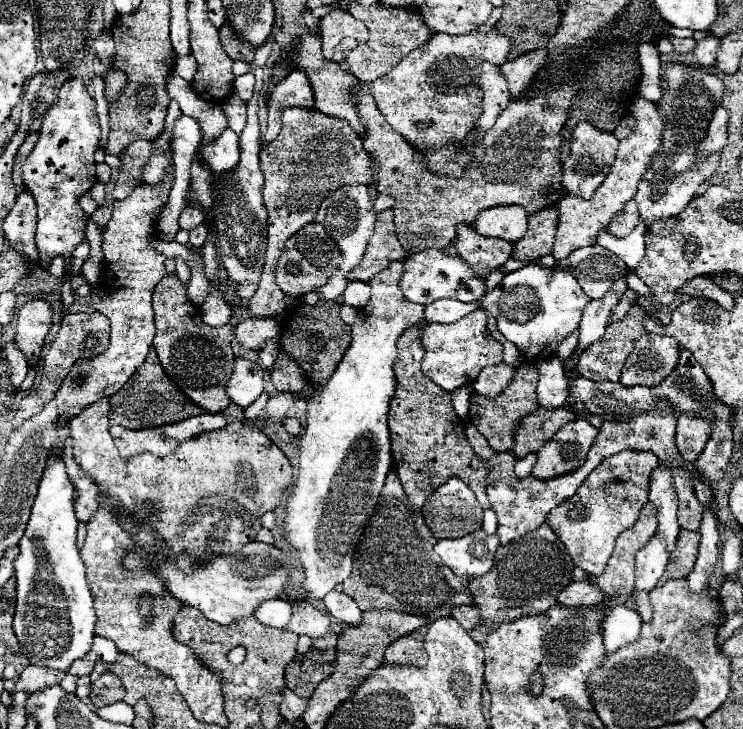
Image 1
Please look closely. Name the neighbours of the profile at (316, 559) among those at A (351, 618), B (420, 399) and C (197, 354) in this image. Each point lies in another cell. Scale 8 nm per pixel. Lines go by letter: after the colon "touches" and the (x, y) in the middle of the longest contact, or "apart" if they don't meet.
A: touches (327, 593)
B: touches (395, 390)
C: apart

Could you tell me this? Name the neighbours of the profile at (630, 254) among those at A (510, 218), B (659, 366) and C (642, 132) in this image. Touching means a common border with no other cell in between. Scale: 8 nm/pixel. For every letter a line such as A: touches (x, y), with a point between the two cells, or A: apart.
A: apart
B: apart
C: touches (599, 233)

